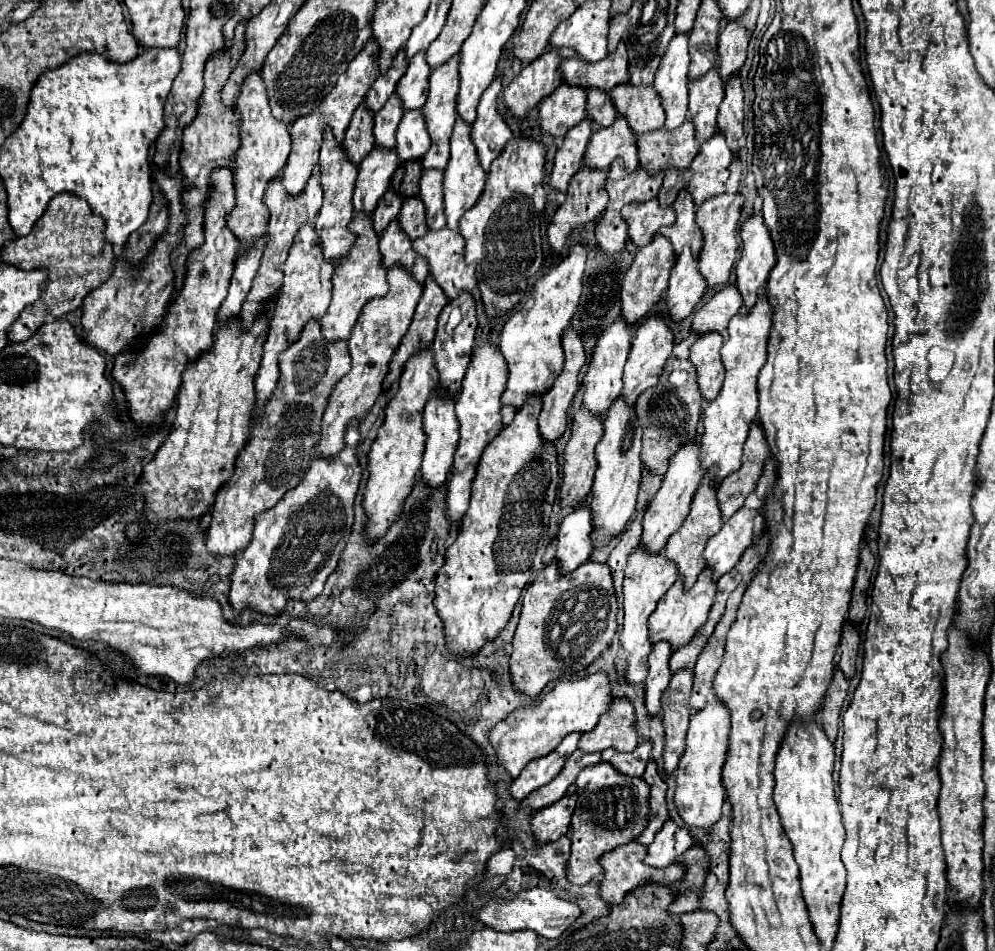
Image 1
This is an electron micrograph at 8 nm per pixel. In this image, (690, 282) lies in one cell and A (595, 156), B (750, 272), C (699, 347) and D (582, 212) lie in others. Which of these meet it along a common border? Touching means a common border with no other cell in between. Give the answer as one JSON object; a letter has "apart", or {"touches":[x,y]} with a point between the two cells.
{"A":"apart","B":"apart","C":"apart","D":"apart"}

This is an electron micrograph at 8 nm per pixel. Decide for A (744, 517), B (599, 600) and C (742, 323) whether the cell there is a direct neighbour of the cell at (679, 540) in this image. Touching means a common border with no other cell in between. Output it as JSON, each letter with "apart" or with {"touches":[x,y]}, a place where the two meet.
{"A":{"touches":[705,545]},"B":"apart","C":{"touches":[712,478]}}

